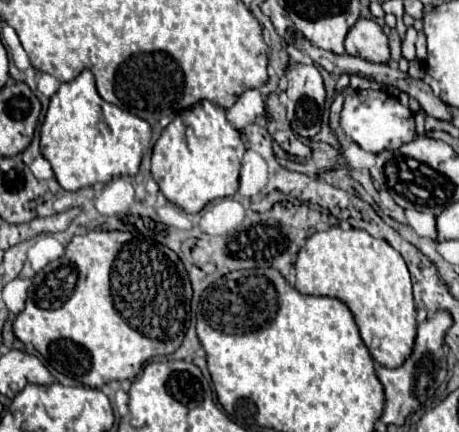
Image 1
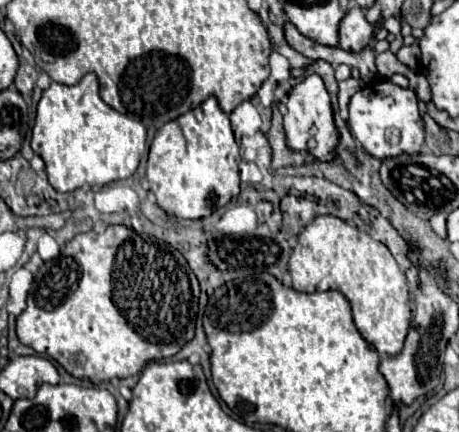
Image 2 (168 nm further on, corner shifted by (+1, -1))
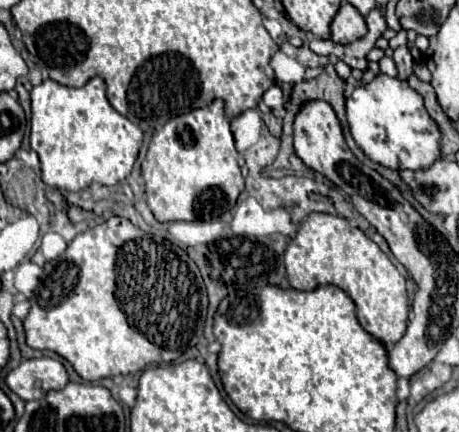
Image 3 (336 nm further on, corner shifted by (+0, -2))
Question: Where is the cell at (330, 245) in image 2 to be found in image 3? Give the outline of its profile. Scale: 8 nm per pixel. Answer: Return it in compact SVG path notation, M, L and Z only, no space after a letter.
M319 212L309 214L287 246L285 266L295 290L315 290L317 286L335 284L347 292L357 306L359 324L379 342L389 346L403 338L409 316L405 278L397 272L387 254L359 228L351 228L345 218Z

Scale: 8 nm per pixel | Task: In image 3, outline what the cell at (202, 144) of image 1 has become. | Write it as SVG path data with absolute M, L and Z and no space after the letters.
M215 100L205 108L171 118L171 122L153 134L141 170L147 204L159 222L209 222L231 210L245 184L237 166L237 150L223 102Z

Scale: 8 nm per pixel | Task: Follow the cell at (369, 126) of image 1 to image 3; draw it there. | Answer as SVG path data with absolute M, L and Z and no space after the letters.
M377 74L369 84L357 86L347 98L347 120L357 146L373 162L391 170L419 170L431 166L439 158L439 130L429 118L421 94L407 80Z

